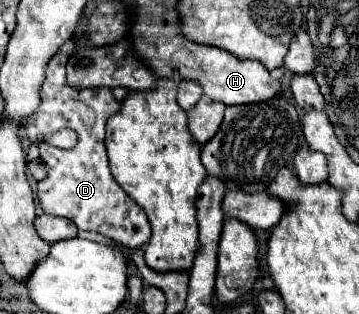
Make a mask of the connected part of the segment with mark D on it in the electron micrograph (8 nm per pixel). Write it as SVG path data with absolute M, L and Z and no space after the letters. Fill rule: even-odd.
M66 43L48 64L40 90L40 109L34 113L34 117L30 117L30 121L26 121L26 135L30 141L56 133L64 127L78 133L78 143L72 149L58 149L46 141L40 143L42 163L50 163L50 177L38 181L38 201L46 213L68 217L78 229L102 233L126 247L144 245L150 239L148 219L114 181L104 149L106 121L120 109L120 103L114 99L112 89L108 87L74 89L66 83L66 59L70 57L72 49L74 43Z

